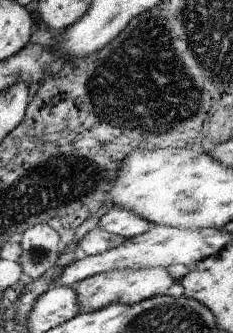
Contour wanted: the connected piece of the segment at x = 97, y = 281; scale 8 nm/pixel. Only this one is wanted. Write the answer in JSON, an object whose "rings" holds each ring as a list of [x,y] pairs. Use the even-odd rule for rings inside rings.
{"rings":[[[122,269],[122,271],[110,271],[100,273],[96,277],[88,277],[86,281],[80,281],[74,287],[80,303],[80,313],[84,311],[100,311],[108,305],[138,305],[146,299],[166,295],[168,289],[176,285],[176,279],[168,273],[168,269]]]}

